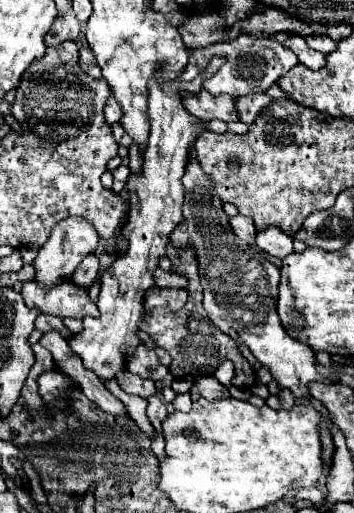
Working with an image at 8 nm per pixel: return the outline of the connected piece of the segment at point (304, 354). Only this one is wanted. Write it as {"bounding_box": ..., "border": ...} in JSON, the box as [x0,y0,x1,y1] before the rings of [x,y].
{"bounding_box":[170,148,334,398],"border":[[[190,148],[190,156],[188,156],[188,164],[186,164],[186,172],[182,176],[182,184],[184,184],[184,206],[182,206],[182,214],[184,214],[184,222],[180,226],[174,228],[174,232],[170,234],[170,242],[180,250],[186,246],[192,246],[196,252],[196,260],[198,260],[198,274],[200,274],[200,284],[202,284],[202,306],[208,312],[208,320],[222,330],[226,336],[230,336],[236,344],[244,344],[250,348],[250,352],[256,356],[256,360],[270,370],[272,378],[278,382],[280,390],[290,390],[296,398],[312,398],[310,396],[310,382],[324,382],[330,384],[334,382],[332,378],[324,378],[318,370],[316,370],[316,354],[312,348],[308,348],[306,344],[294,340],[292,336],[288,336],[288,332],[284,332],[278,312],[276,312],[276,302],[278,302],[278,284],[280,284],[280,270],[266,258],[266,254],[246,242],[240,242],[240,238],[232,232],[230,224],[228,224],[228,216],[222,208],[222,200],[220,196],[214,192],[214,184],[212,180],[204,174],[204,170],[200,168],[200,162],[196,160],[194,148]]]}

